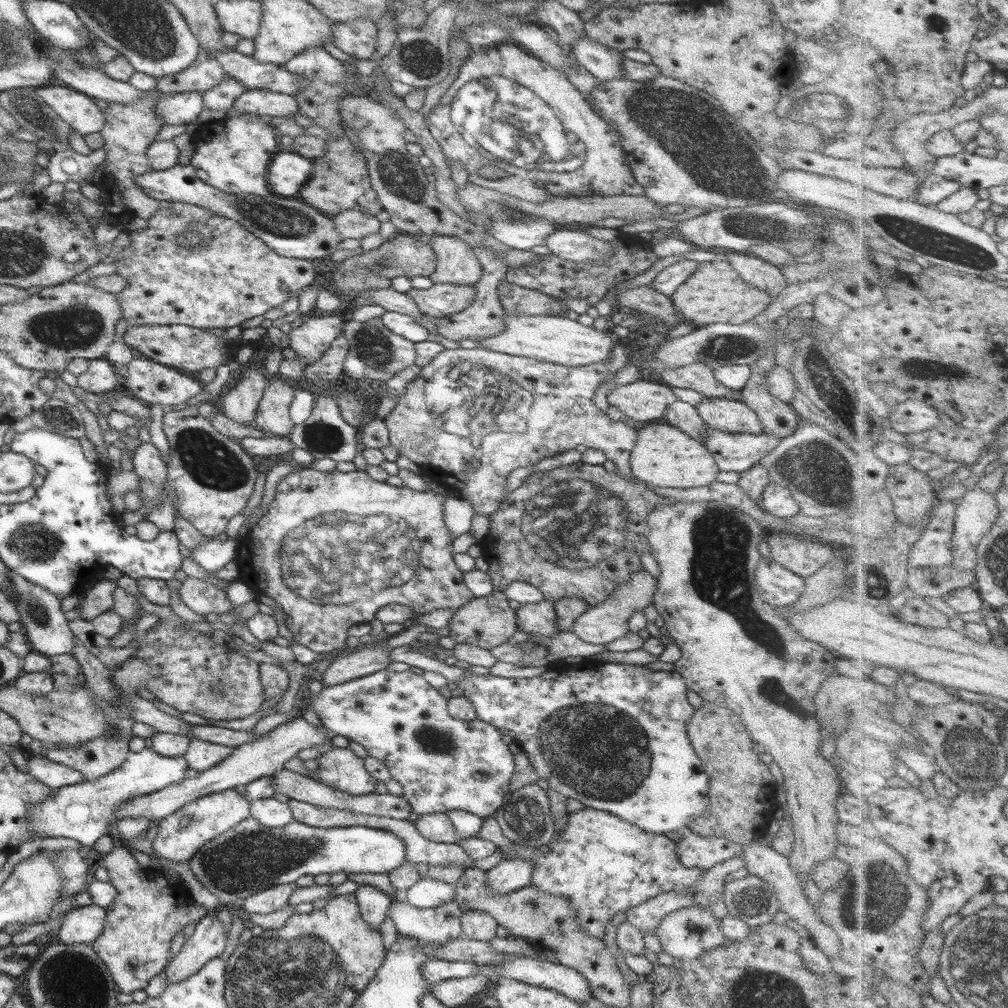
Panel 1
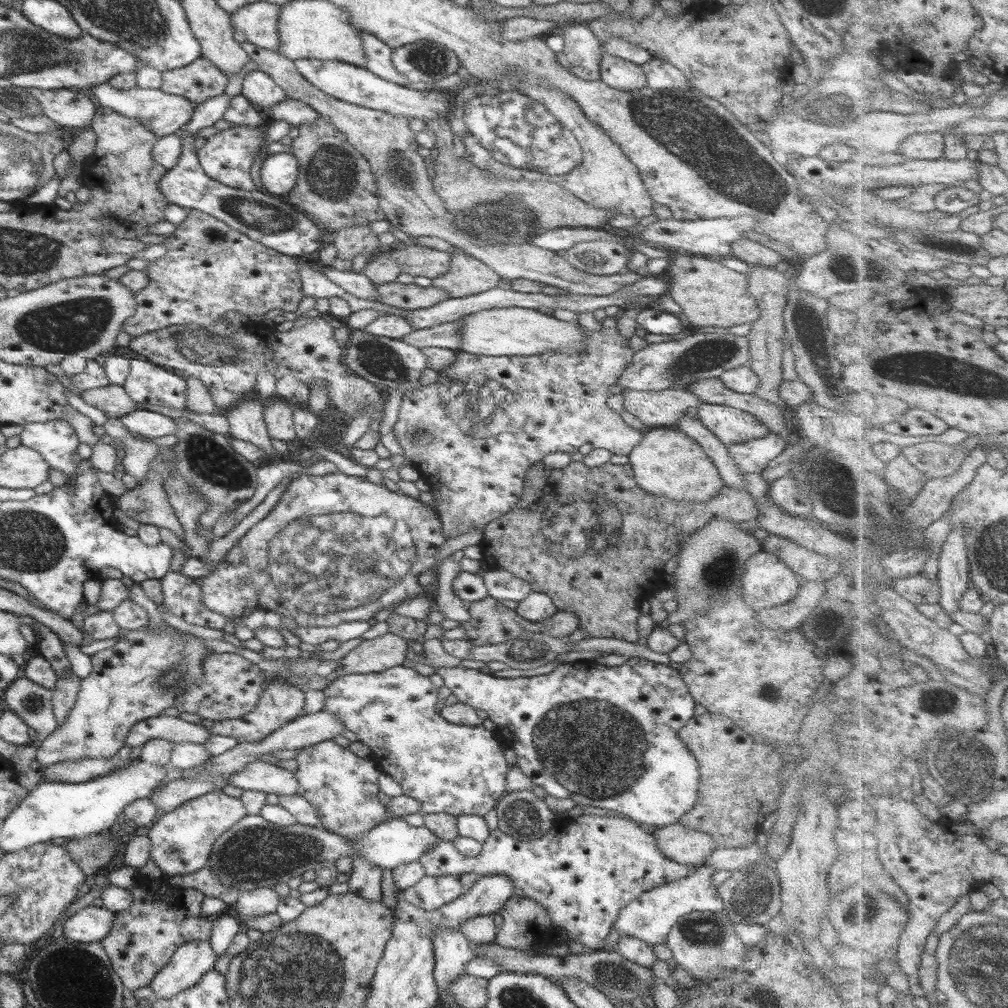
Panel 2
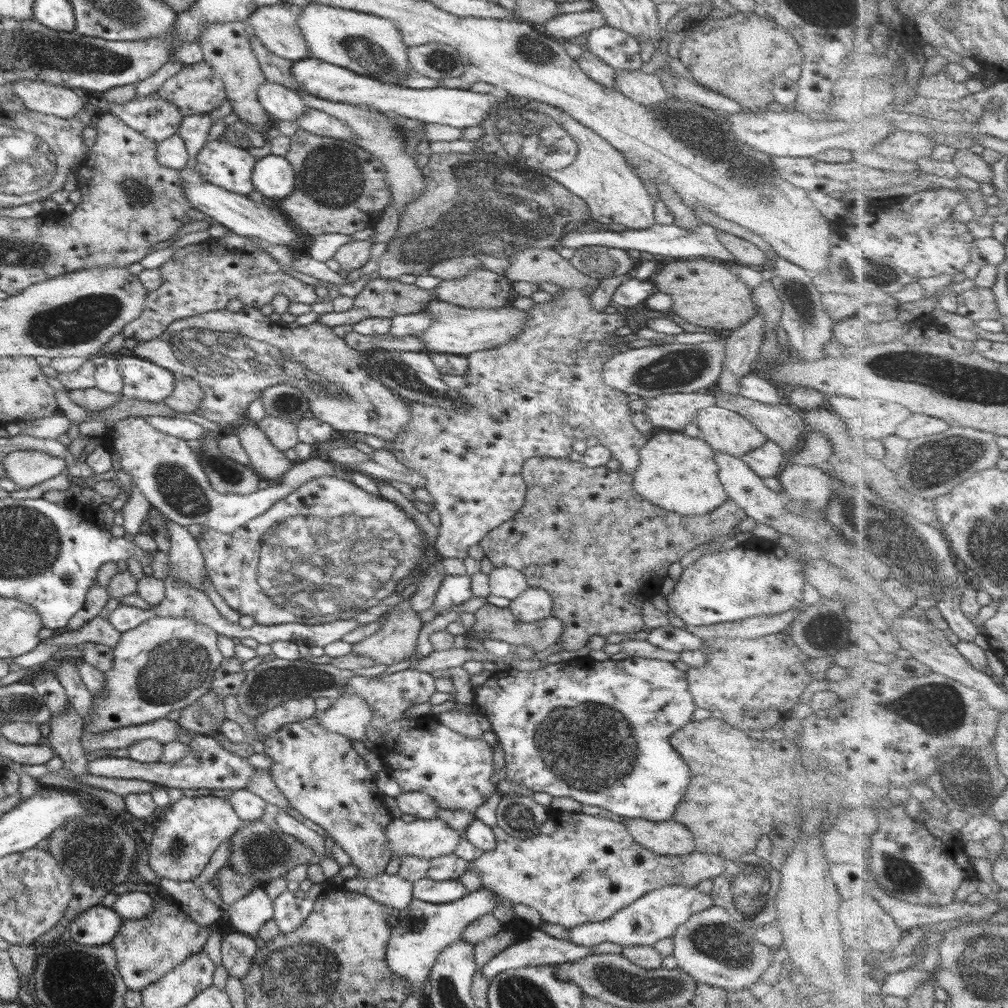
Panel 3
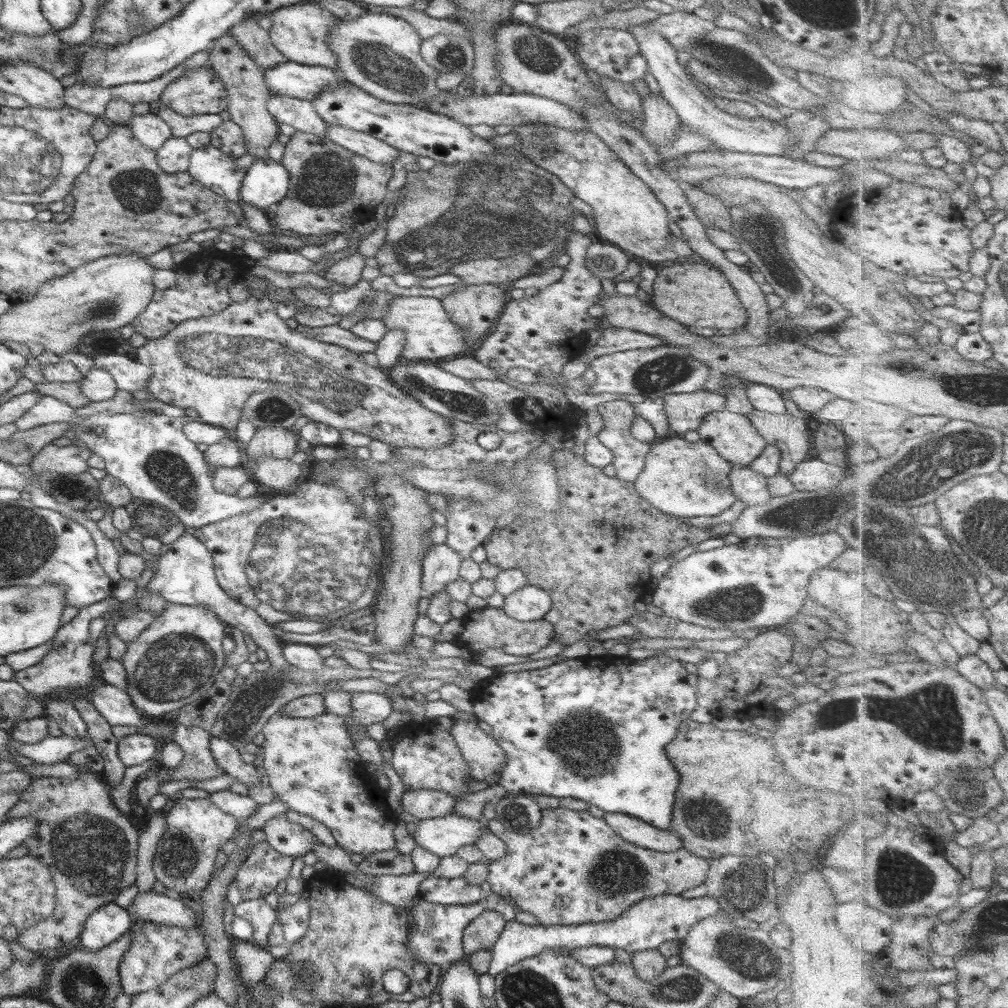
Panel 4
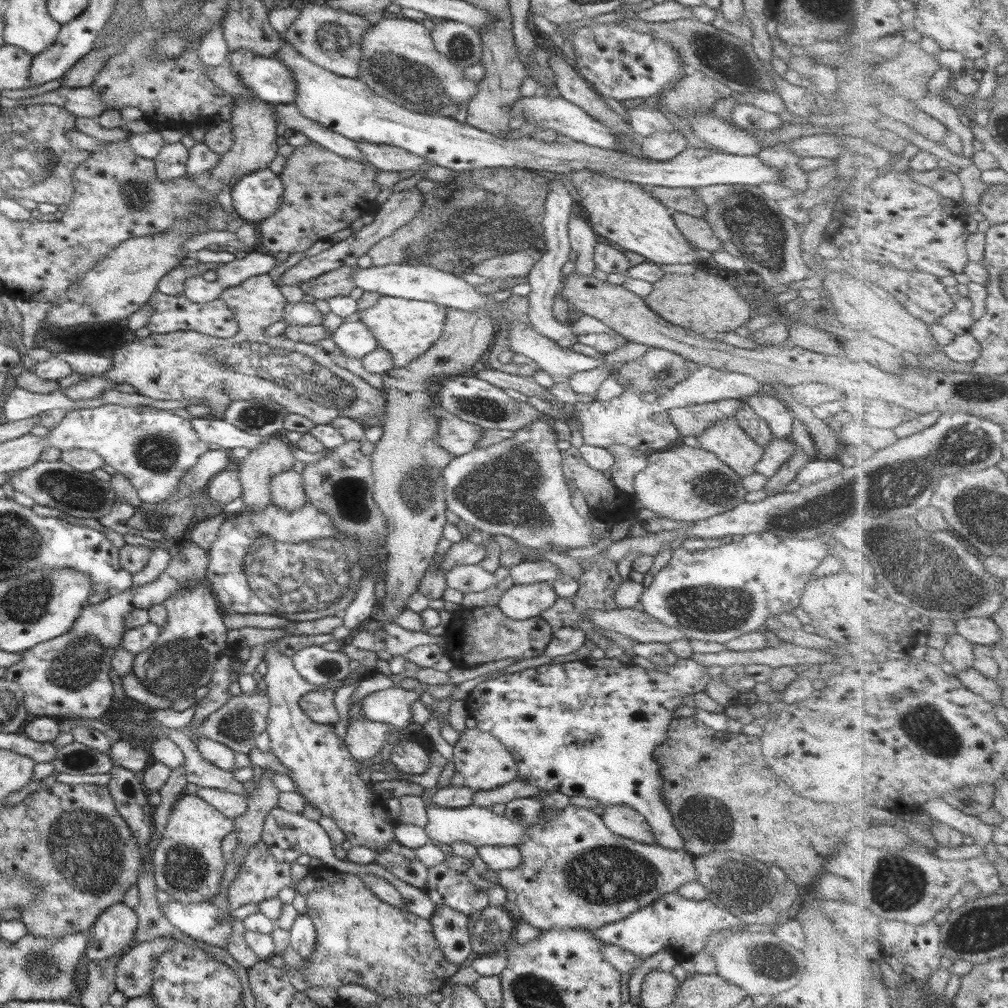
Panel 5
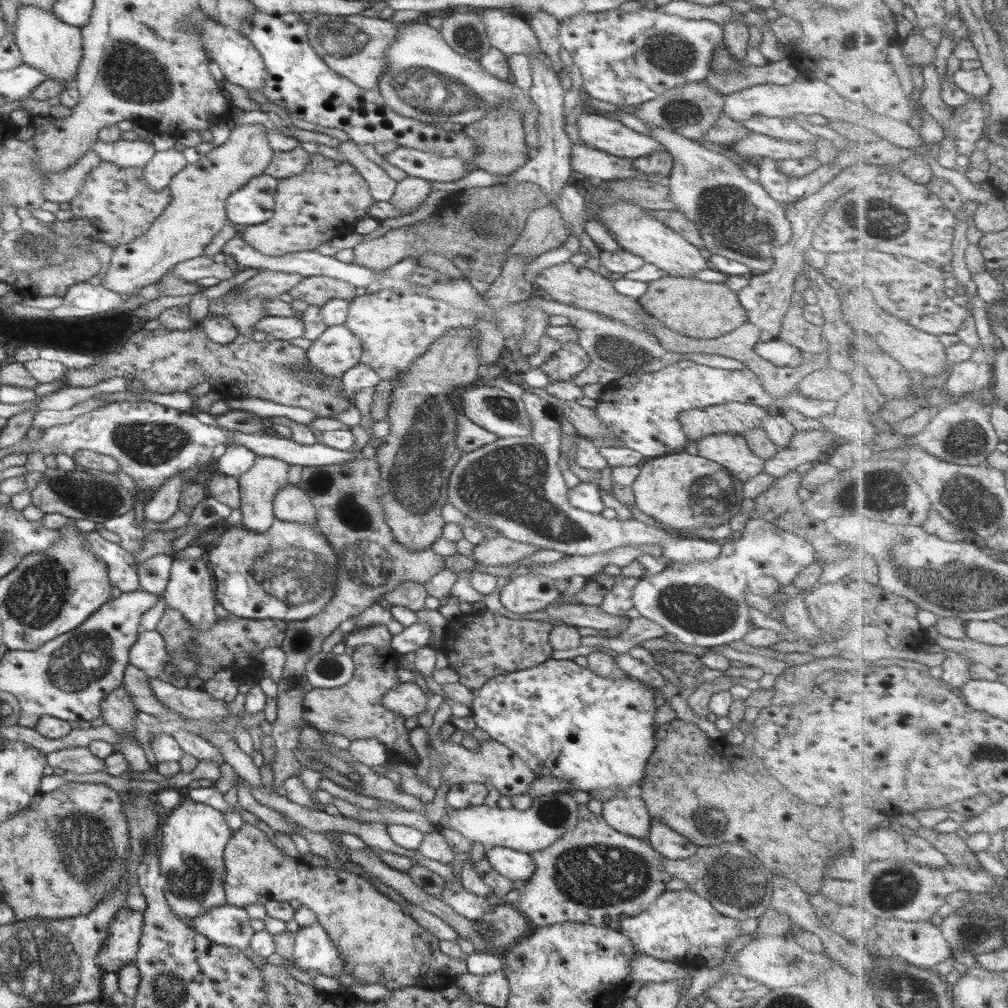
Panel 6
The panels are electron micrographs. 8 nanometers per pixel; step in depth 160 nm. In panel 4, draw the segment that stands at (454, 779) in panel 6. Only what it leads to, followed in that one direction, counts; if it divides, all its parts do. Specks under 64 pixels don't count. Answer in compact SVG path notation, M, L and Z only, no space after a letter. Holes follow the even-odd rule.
M455 719L449 732L467 763L469 778L489 786L495 784L504 765L504 752L491 735L477 727L477 720Z

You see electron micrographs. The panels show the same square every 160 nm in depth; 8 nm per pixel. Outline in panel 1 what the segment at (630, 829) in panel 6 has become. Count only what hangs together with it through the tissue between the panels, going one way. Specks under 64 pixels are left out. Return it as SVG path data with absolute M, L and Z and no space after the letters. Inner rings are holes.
M687 830L681 831L681 839L675 845L675 854L681 866L697 868L701 872L715 864L741 855L744 846L715 836L699 836Z

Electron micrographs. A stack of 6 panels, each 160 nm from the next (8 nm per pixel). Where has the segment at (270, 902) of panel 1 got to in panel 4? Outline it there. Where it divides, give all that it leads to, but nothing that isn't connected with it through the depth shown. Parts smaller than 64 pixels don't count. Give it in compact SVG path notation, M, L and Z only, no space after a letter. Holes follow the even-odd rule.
M263 898L243 900L234 906L234 916L245 920L252 929L250 941L262 949L268 947L267 934L276 922L276 909L271 908Z

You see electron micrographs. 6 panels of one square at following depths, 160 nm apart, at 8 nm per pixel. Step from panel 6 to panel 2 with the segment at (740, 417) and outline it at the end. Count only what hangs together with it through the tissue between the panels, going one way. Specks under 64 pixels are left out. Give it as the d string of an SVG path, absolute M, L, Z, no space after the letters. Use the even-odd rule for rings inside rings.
M667 388L665 390L645 390L641 392L639 390L622 390L622 409L627 410L629 414L633 414L635 418L638 418L644 426L655 427L668 427L674 428L676 420L679 420L679 415L682 415L689 410L695 410L701 402L693 394L686 392L685 389L672 389Z

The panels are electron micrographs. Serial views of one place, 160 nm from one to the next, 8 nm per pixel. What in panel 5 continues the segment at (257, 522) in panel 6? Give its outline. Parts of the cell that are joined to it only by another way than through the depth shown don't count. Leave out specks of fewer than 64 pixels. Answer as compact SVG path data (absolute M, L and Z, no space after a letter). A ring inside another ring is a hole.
M281 434L271 435L234 466L242 488L240 498L247 511L260 511L271 502L270 476L291 468L295 462L291 447Z

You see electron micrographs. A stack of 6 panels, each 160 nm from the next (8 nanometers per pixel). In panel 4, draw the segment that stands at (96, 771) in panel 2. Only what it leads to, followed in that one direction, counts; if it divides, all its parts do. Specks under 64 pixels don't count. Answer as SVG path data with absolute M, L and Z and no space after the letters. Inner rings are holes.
M176 725L171 742L178 744L183 751L179 766L172 769L155 765L158 774L171 781L206 781L221 776L222 768L215 764L209 750L210 737L206 730L187 725Z

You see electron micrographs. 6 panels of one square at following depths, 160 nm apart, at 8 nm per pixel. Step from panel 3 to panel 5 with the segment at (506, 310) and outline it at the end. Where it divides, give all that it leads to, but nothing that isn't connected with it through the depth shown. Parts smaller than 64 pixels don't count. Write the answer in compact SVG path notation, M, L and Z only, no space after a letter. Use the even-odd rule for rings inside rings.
M380 296L371 308L354 315L357 322L365 324L377 342L377 348L391 354L391 369L400 368L412 363L423 355L439 339L443 322L446 318L446 307L433 302L421 302Z

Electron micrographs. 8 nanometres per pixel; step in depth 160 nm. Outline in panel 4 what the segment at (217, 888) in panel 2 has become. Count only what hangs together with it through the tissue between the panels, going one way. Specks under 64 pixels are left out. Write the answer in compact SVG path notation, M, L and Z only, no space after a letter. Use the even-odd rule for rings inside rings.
M264 841L255 844L247 858L245 858L245 862L235 870L231 882L228 882L226 886L225 895L227 902L234 907L239 902L243 902L243 900L263 898L274 890L277 882L289 876L292 859L291 857L277 854Z

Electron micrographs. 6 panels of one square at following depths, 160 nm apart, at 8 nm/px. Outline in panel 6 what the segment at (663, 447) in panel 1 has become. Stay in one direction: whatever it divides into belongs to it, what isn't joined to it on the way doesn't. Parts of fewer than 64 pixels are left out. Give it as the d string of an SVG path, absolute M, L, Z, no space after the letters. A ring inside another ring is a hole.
M684 451L667 454L657 458L649 458L639 465L640 471L637 478L630 484L634 494L634 505L653 520L660 522L665 529L682 531L697 527L717 526L721 529L727 525L729 519L741 512L743 500L742 482L734 477L723 466L715 464L699 456L690 456Z

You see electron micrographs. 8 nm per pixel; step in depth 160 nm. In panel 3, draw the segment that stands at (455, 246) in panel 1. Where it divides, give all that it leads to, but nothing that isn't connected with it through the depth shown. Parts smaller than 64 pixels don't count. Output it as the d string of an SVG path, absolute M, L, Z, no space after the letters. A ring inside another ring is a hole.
M477 267L461 278L447 279L434 286L434 297L442 302L467 309L495 310L509 305L511 285L504 275Z

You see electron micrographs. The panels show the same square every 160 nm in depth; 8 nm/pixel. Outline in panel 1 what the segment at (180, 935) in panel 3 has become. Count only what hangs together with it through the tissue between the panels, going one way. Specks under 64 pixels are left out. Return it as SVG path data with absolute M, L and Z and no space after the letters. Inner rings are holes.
M117 844L108 854L103 855L103 864L101 867L107 871L107 876L109 877L109 884L115 887L116 893L114 897L110 900L108 905L103 907L105 910L105 924L103 926L102 933L100 936L90 944L90 947L93 949L93 952L97 955L97 958L107 967L107 970L110 972L112 981L115 983L116 989L118 992L130 994L135 992L135 990L143 990L147 986L147 982L153 978L153 976L163 972L165 964L167 962L167 952L169 952L169 942L174 936L178 936L178 933L187 926L190 922L197 922L203 916L210 912L210 910L205 909L201 905L194 903L188 896L186 889L181 884L170 883L165 880L161 874L157 871L149 871L141 869L131 854L126 850L124 844Z

